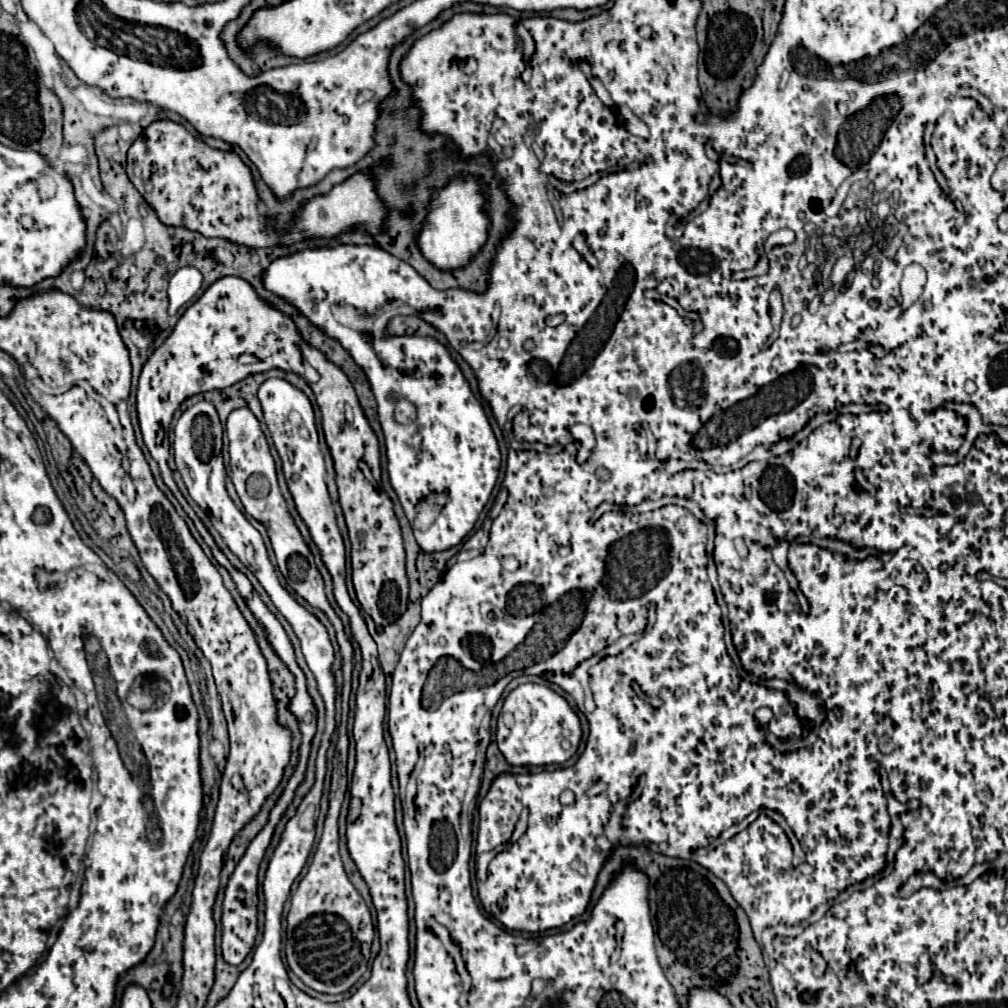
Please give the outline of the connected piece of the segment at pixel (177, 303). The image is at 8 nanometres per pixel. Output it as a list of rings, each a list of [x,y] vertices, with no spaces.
[[[192,266],[180,268],[169,280],[170,308],[168,308],[168,314],[176,314],[180,306],[191,300],[200,289],[202,281],[203,276],[196,268]]]

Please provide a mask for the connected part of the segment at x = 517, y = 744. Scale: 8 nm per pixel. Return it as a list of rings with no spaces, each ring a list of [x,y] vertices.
[[[520,684],[514,688],[502,706],[496,730],[500,752],[516,766],[546,766],[570,760],[582,740],[578,714],[570,708],[566,698],[544,684]]]

